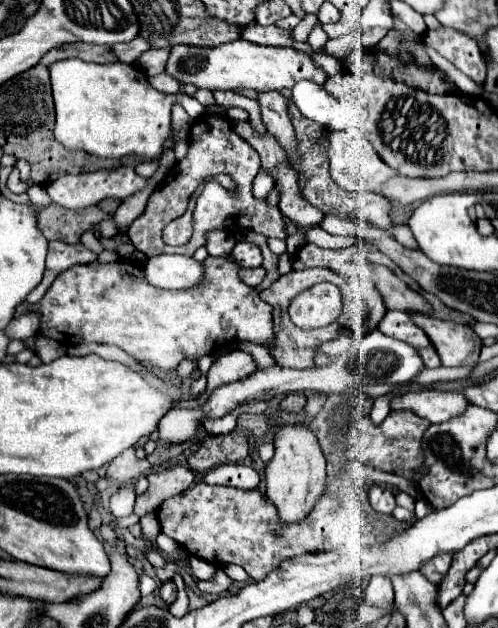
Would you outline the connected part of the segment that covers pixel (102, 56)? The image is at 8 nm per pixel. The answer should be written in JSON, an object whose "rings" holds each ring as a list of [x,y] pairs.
{"rings":[[[72,43],[72,45],[62,45],[52,49],[46,57],[44,57],[44,65],[52,65],[60,59],[68,59],[68,57],[80,57],[84,61],[96,61],[96,63],[116,63],[118,57],[110,53],[112,47],[100,47],[100,45],[86,45],[86,43]]]}

